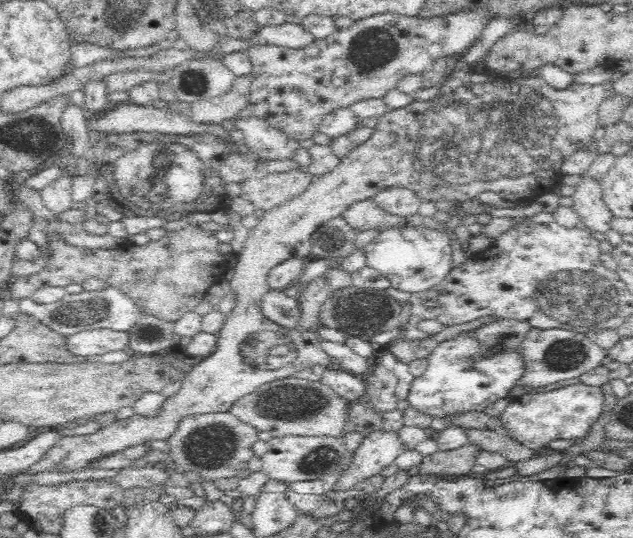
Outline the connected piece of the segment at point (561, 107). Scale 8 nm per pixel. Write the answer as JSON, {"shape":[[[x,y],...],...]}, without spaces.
{"shape":[[[451,68],[448,71],[448,76],[446,76],[445,81],[443,82],[443,86],[438,88],[437,96],[431,98],[430,100],[413,100],[408,106],[398,110],[391,110],[388,111],[386,114],[383,114],[381,117],[378,118],[378,124],[375,126],[373,130],[373,134],[371,137],[366,140],[366,142],[358,145],[355,150],[351,150],[350,154],[341,158],[339,163],[335,166],[335,168],[328,172],[321,177],[316,177],[314,182],[310,184],[310,186],[305,190],[302,191],[302,194],[295,196],[294,198],[288,200],[284,204],[280,206],[276,206],[271,208],[270,210],[265,211],[265,213],[259,217],[260,222],[258,225],[250,231],[250,235],[248,240],[245,242],[244,248],[242,252],[239,252],[237,257],[237,264],[235,267],[231,269],[232,276],[229,281],[230,289],[235,292],[235,307],[231,310],[231,312],[226,316],[224,323],[222,325],[221,330],[217,334],[217,347],[216,350],[210,355],[207,356],[205,359],[200,359],[196,362],[192,362],[191,369],[182,376],[182,386],[180,390],[173,394],[170,398],[167,398],[164,401],[164,406],[160,409],[162,412],[151,420],[150,418],[143,418],[142,416],[132,416],[131,418],[126,418],[126,420],[118,420],[118,422],[114,421],[113,424],[106,426],[106,428],[102,427],[102,430],[96,432],[96,434],[90,434],[90,436],[70,436],[70,437],[61,437],[53,446],[50,448],[50,451],[38,464],[34,466],[30,466],[30,470],[26,470],[25,473],[28,474],[38,474],[39,472],[72,472],[72,470],[80,470],[80,468],[88,467],[92,465],[95,461],[98,461],[100,458],[109,456],[110,454],[115,454],[116,452],[126,450],[126,448],[131,448],[132,446],[139,446],[143,445],[148,440],[164,440],[166,441],[174,432],[177,430],[178,424],[182,418],[191,415],[198,415],[198,414],[209,414],[209,413],[222,413],[222,412],[230,412],[233,408],[235,402],[240,400],[243,396],[254,392],[259,386],[265,385],[267,382],[274,382],[278,379],[286,378],[287,376],[293,375],[295,372],[300,370],[304,370],[304,368],[308,368],[308,366],[312,366],[314,364],[321,364],[322,366],[326,366],[332,359],[328,354],[326,354],[321,347],[321,340],[317,337],[317,330],[318,327],[312,330],[305,330],[302,328],[288,330],[286,328],[282,328],[278,325],[278,330],[286,330],[286,334],[290,334],[290,340],[295,344],[295,352],[298,354],[296,356],[296,362],[292,362],[292,364],[288,364],[288,366],[282,366],[282,370],[278,370],[278,378],[262,378],[260,376],[260,372],[262,370],[258,370],[256,374],[254,374],[254,368],[252,366],[248,366],[244,360],[242,360],[242,354],[240,354],[240,348],[238,346],[242,346],[244,344],[244,340],[252,334],[252,332],[260,332],[260,322],[268,322],[268,319],[264,319],[262,315],[260,315],[260,311],[258,311],[258,304],[260,304],[260,298],[269,291],[267,285],[267,276],[270,268],[272,266],[276,266],[276,264],[280,264],[280,262],[284,262],[284,260],[288,260],[290,258],[306,258],[310,254],[311,250],[311,242],[310,236],[321,226],[324,225],[326,222],[333,220],[332,218],[343,216],[346,220],[346,223],[353,227],[357,232],[363,231],[371,231],[375,230],[375,232],[384,232],[384,230],[390,230],[390,228],[404,228],[407,225],[405,217],[399,217],[388,214],[388,212],[383,211],[376,203],[373,201],[373,196],[376,194],[381,193],[383,190],[392,188],[392,187],[400,187],[411,190],[417,194],[417,197],[421,199],[421,202],[442,202],[446,200],[446,202],[455,202],[457,204],[466,202],[468,199],[477,198],[479,194],[485,191],[492,191],[494,194],[498,194],[503,199],[510,199],[521,201],[523,198],[534,198],[534,194],[546,194],[546,190],[554,190],[554,180],[550,180],[550,175],[554,175],[554,171],[551,168],[552,161],[550,158],[554,158],[554,151],[560,152],[565,158],[567,156],[573,155],[578,150],[586,149],[588,145],[592,143],[593,137],[592,134],[596,128],[599,126],[599,106],[601,102],[608,98],[608,96],[615,95],[611,88],[611,81],[607,81],[602,86],[586,86],[580,84],[572,84],[568,90],[553,90],[549,84],[544,82],[542,78],[538,75],[530,75],[527,77],[519,77],[518,79],[507,79],[506,77],[502,76],[490,76],[486,77],[482,74],[476,74],[472,72],[463,72],[462,70],[452,70]]]}

